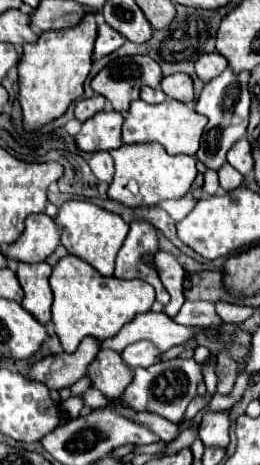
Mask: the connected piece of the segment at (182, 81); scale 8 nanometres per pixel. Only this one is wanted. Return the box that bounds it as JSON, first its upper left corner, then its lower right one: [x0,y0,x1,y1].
[161,74,195,104]

